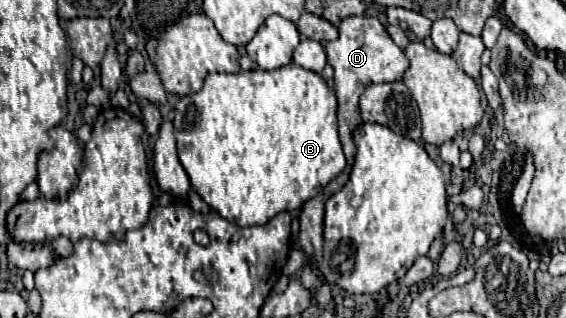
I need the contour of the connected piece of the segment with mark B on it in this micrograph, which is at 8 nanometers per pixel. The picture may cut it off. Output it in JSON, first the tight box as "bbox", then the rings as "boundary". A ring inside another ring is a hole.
{"bbox":[173,64,345,226],"boundary":[[[287,64],[277,70],[249,70],[249,72],[214,73],[205,78],[205,84],[201,92],[183,96],[179,104],[175,106],[175,118],[173,118],[173,128],[175,128],[175,140],[177,140],[177,154],[179,162],[185,168],[191,188],[213,208],[217,210],[225,220],[237,222],[239,226],[259,226],[269,222],[269,218],[277,216],[279,212],[293,212],[299,210],[309,198],[313,198],[319,190],[323,190],[331,180],[337,178],[337,174],[345,168],[345,156],[341,150],[341,142],[337,136],[337,98],[335,92],[325,84],[325,80],[311,72],[305,70],[297,64]]]}

